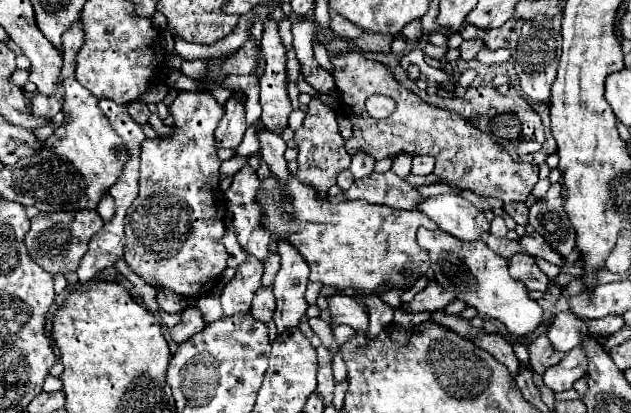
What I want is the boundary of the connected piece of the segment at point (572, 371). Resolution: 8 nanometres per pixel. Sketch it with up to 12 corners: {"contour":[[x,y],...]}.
{"contour":[[578,345],[542,375],[552,391],[572,389],[588,371]]}

